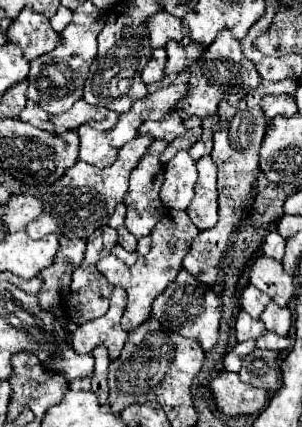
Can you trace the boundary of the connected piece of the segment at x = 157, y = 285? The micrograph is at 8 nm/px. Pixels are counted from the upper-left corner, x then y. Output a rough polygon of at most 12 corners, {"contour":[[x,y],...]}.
{"contour":[[169,209],[155,225],[151,251],[133,265],[97,261],[109,283],[127,289],[123,329],[151,317],[175,281],[199,229]]}

